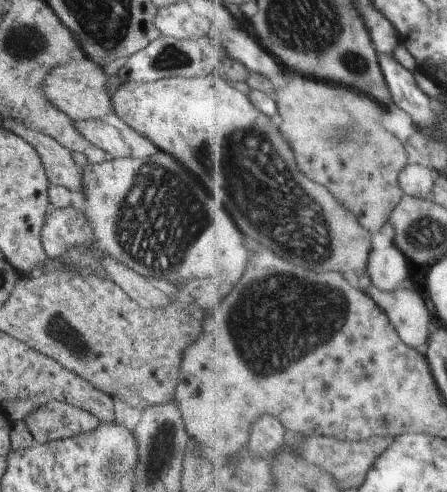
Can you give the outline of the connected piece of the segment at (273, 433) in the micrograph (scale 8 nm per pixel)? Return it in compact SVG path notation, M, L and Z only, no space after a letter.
M271 416L271 418L259 418L253 424L251 438L246 443L247 450L251 454L259 456L259 458L273 456L285 444L286 429L274 416Z

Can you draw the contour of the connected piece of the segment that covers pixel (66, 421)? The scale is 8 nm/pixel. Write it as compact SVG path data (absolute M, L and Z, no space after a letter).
M57 400L37 405L23 422L37 445L95 430L98 424L90 412Z

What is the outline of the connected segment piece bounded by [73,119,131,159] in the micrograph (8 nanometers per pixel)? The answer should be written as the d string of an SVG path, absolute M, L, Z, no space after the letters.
M81 120L73 122L75 130L81 132L81 136L91 144L99 147L103 152L111 154L114 158L131 157L130 152L125 149L125 144L119 142L119 136L113 138L113 127L108 120Z

